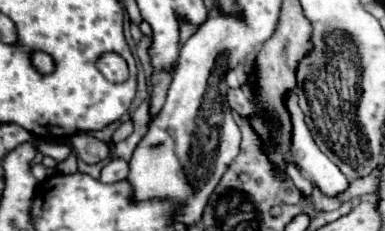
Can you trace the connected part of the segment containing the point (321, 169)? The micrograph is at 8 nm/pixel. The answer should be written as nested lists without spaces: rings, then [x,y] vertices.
[[[286,93],[284,105],[290,111],[292,119],[292,137],[290,137],[290,149],[288,149],[288,159],[296,163],[296,167],[310,177],[314,187],[322,191],[326,197],[336,197],[348,189],[348,179],[340,173],[340,169],[316,147],[306,123],[304,115],[298,107],[296,93]]]

